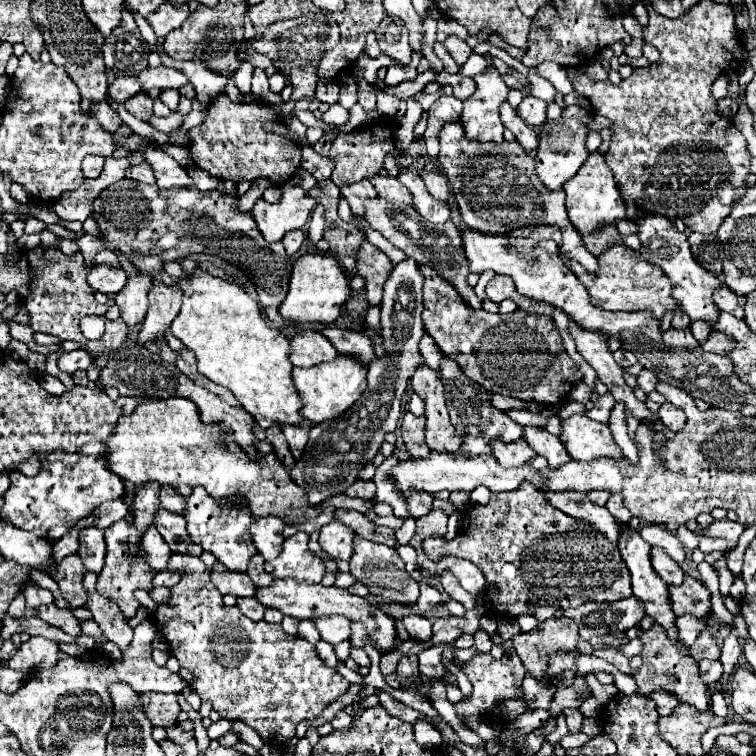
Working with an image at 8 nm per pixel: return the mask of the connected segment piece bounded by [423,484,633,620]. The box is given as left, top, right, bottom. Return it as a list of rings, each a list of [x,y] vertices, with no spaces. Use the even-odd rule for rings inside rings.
[[[521,484],[517,492],[501,492],[491,494],[491,500],[485,506],[471,504],[461,512],[459,532],[453,540],[445,540],[441,536],[429,536],[423,540],[423,550],[429,560],[439,562],[445,556],[457,556],[473,562],[485,576],[485,590],[493,608],[485,612],[493,618],[515,620],[521,614],[533,614],[537,604],[553,604],[555,608],[575,608],[585,602],[615,602],[621,598],[629,598],[629,568],[621,560],[621,554],[615,544],[609,544],[601,532],[597,532],[585,520],[575,520],[565,516],[561,510],[553,508],[533,484]],[[497,586],[497,594],[489,592],[489,588]]]

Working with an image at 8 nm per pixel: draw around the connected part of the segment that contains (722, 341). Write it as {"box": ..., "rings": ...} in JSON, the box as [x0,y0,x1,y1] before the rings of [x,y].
{"box":[701,330,735,354],"rings":[[[713,330],[707,338],[707,342],[701,346],[707,352],[715,352],[715,354],[729,354],[735,348],[735,340],[729,340],[729,336],[725,336],[723,332]]]}

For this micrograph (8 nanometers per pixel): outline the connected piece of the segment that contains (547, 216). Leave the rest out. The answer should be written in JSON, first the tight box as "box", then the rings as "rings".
{"box":[439,120,597,272],"rings":[[[461,120],[447,122],[439,132],[439,162],[449,180],[451,192],[459,204],[461,216],[471,230],[483,234],[505,234],[505,226],[521,228],[529,224],[557,224],[563,232],[561,252],[579,262],[589,272],[597,270],[597,258],[583,246],[579,232],[573,228],[565,212],[565,192],[549,192],[535,174],[535,164],[529,154],[517,142],[483,144],[465,136]]]}

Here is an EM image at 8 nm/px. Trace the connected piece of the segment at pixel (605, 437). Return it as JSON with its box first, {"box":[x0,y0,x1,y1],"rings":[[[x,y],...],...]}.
{"box":[561,414,621,460],"rings":[[[575,414],[563,420],[561,442],[573,460],[597,460],[613,458],[621,454],[621,448],[615,444],[607,424],[599,424],[585,414]]]}

